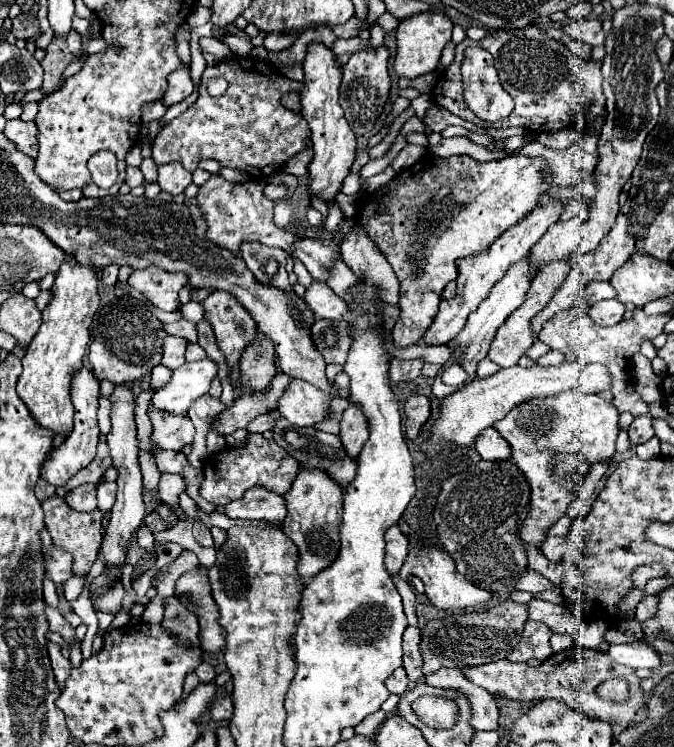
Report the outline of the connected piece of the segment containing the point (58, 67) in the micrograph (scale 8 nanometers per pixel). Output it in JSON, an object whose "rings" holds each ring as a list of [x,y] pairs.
{"rings":[[[71,29],[71,33],[67,33],[65,37],[53,37],[51,45],[47,47],[45,59],[41,61],[41,67],[45,71],[41,91],[45,95],[57,91],[67,65],[77,61],[79,53],[81,53],[81,35],[75,29]]]}

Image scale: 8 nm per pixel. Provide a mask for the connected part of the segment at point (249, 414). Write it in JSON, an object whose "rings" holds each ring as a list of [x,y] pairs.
{"rings":[[[277,373],[269,385],[269,389],[261,389],[259,393],[237,397],[231,409],[225,409],[219,415],[219,421],[213,425],[221,435],[233,433],[237,429],[245,429],[255,417],[261,413],[269,413],[271,409],[277,409],[279,397],[287,391],[291,383],[291,375]]]}

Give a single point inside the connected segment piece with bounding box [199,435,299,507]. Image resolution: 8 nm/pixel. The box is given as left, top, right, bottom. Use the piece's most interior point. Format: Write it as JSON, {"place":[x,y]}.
{"place":[259,462]}

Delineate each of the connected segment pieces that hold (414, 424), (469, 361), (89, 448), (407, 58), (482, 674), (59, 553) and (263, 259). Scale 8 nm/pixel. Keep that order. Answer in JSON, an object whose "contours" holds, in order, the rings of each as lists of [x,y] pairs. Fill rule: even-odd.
{"contours":[[[[413,395],[405,401],[405,435],[407,439],[419,437],[421,427],[431,417],[431,401],[423,395]]],[[[527,259],[519,261],[519,265],[513,265],[513,267],[507,271],[507,275],[503,277],[503,281],[499,281],[497,285],[493,285],[489,297],[469,315],[467,325],[463,327],[463,331],[461,331],[455,339],[451,339],[451,341],[447,343],[449,349],[451,349],[451,357],[449,357],[449,361],[443,365],[443,371],[445,371],[447,367],[451,367],[453,363],[457,363],[457,365],[461,365],[461,367],[465,369],[465,373],[467,373],[465,383],[471,383],[471,381],[477,377],[477,373],[475,373],[475,371],[477,371],[477,365],[479,365],[481,359],[487,357],[489,343],[491,343],[491,337],[495,335],[495,329],[497,329],[499,325],[503,325],[503,321],[507,319],[507,315],[513,313],[513,311],[523,303],[523,297],[527,295],[527,289],[529,289],[529,285],[531,285],[531,281],[527,281],[527,275],[525,275],[525,273],[527,273]]],[[[75,371],[71,383],[71,401],[75,405],[75,427],[69,437],[51,451],[51,459],[43,465],[41,477],[47,479],[51,485],[61,487],[65,485],[79,469],[89,465],[95,457],[95,447],[99,441],[99,427],[97,427],[97,399],[99,399],[99,381],[93,377],[91,371]]],[[[425,11],[425,13],[417,13],[413,17],[403,19],[397,27],[397,55],[393,63],[395,73],[399,77],[417,79],[419,75],[435,71],[439,65],[443,47],[451,41],[451,29],[453,29],[453,23],[443,13]]],[[[567,649],[563,653],[553,653],[549,659],[545,659],[541,665],[533,667],[529,663],[511,663],[511,661],[493,661],[487,665],[471,667],[467,669],[467,679],[471,679],[475,685],[486,689],[489,693],[501,693],[503,697],[509,699],[519,699],[519,701],[537,701],[537,699],[557,699],[565,703],[571,709],[577,709],[585,713],[587,717],[593,719],[603,719],[609,721],[611,725],[623,725],[625,729],[645,721],[647,717],[647,699],[641,693],[641,679],[635,675],[631,667],[615,663],[609,653],[601,653],[595,649]],[[615,675],[623,675],[629,679],[631,687],[631,699],[621,705],[611,705],[607,701],[601,701],[595,695],[595,687]]],[[[53,547],[53,553],[45,557],[45,575],[49,575],[57,585],[63,585],[69,577],[73,577],[71,563],[71,555],[65,549]]],[[[243,243],[241,257],[259,281],[275,285],[279,289],[291,289],[285,269],[287,253],[283,249],[269,247],[263,243]]]]}

